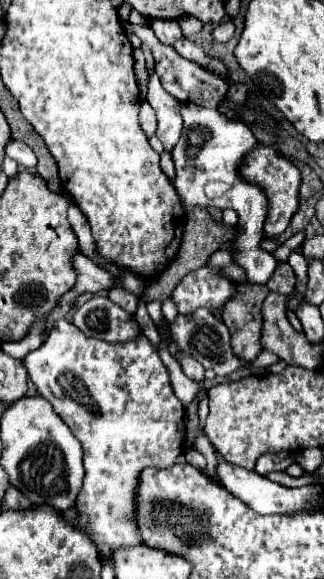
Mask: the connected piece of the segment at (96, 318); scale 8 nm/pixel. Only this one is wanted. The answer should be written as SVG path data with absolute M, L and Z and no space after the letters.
M92 297L74 311L72 323L88 337L120 343L140 333L134 317L108 297Z

